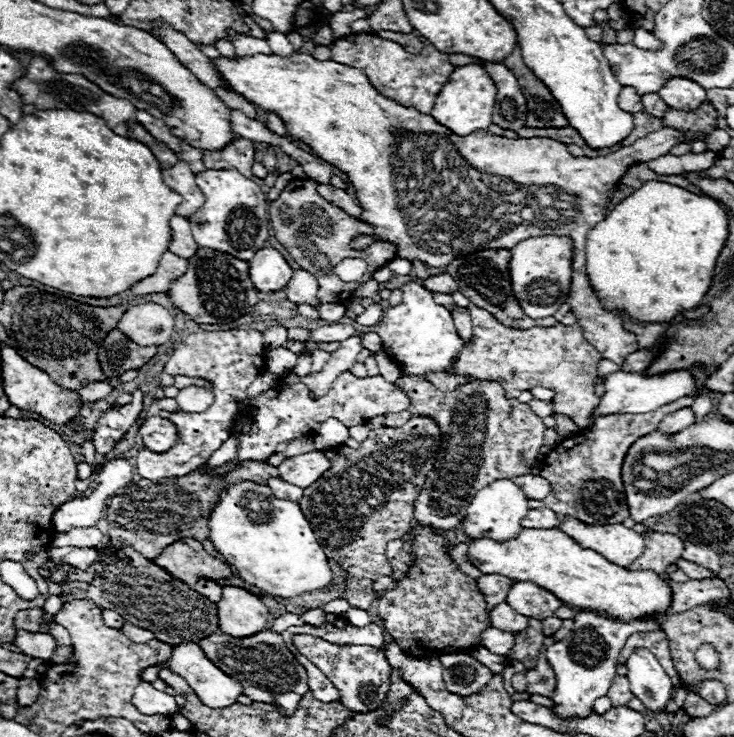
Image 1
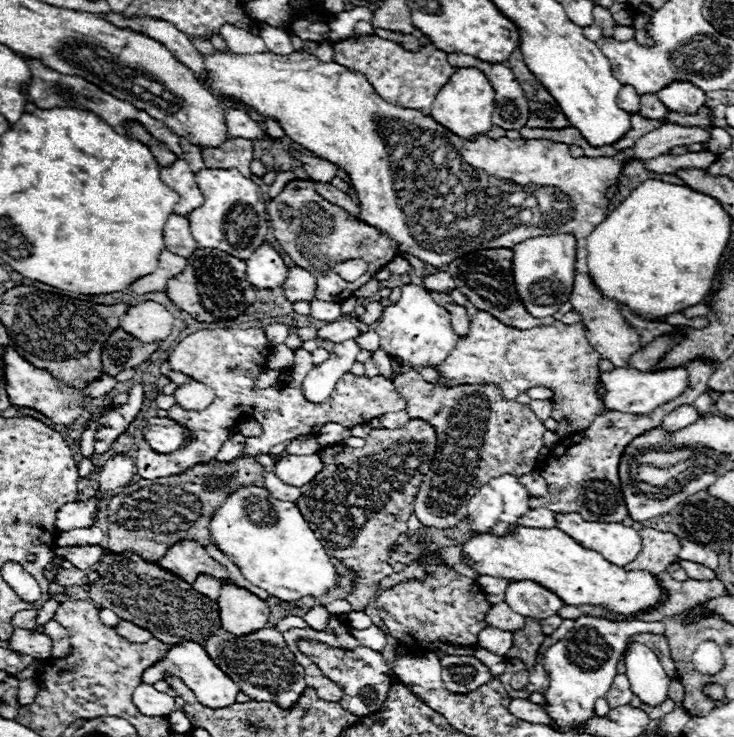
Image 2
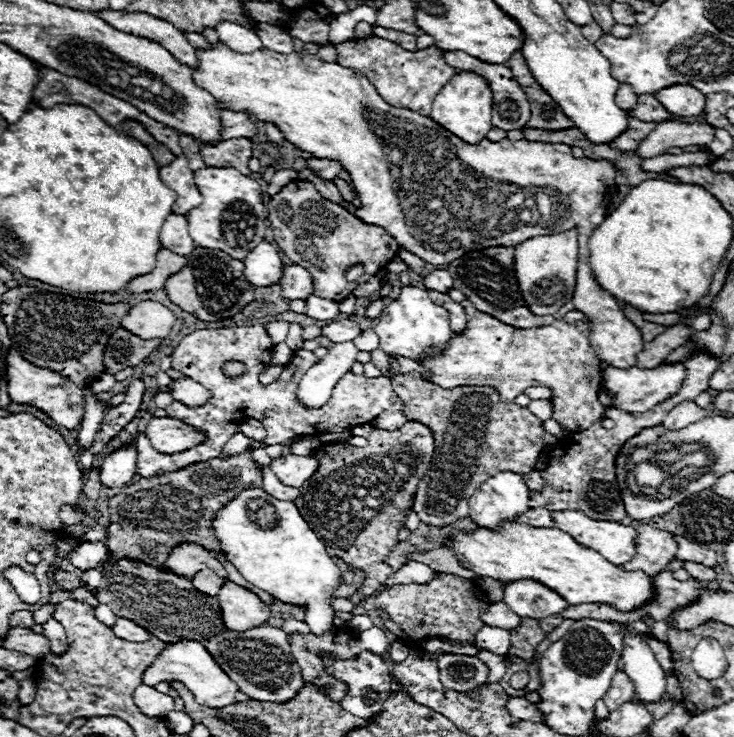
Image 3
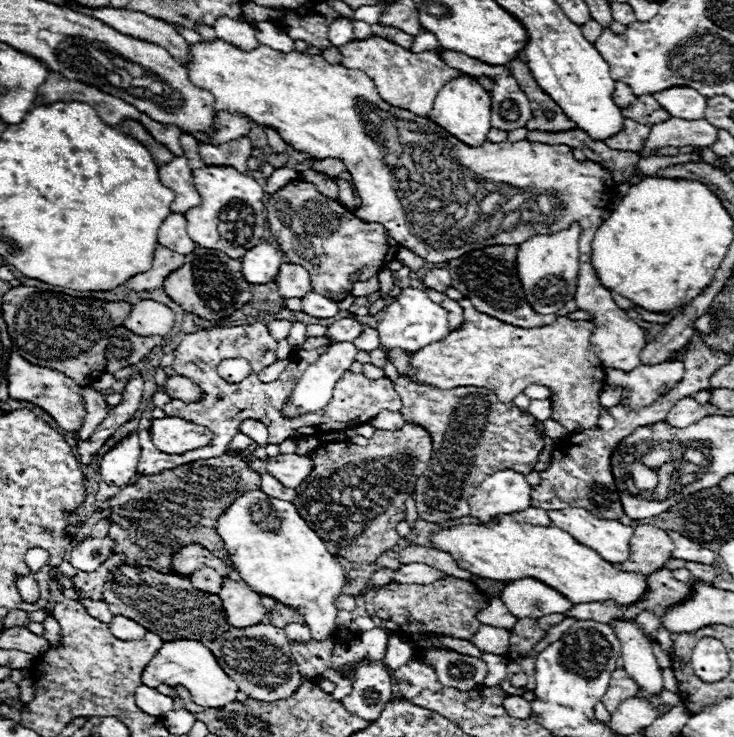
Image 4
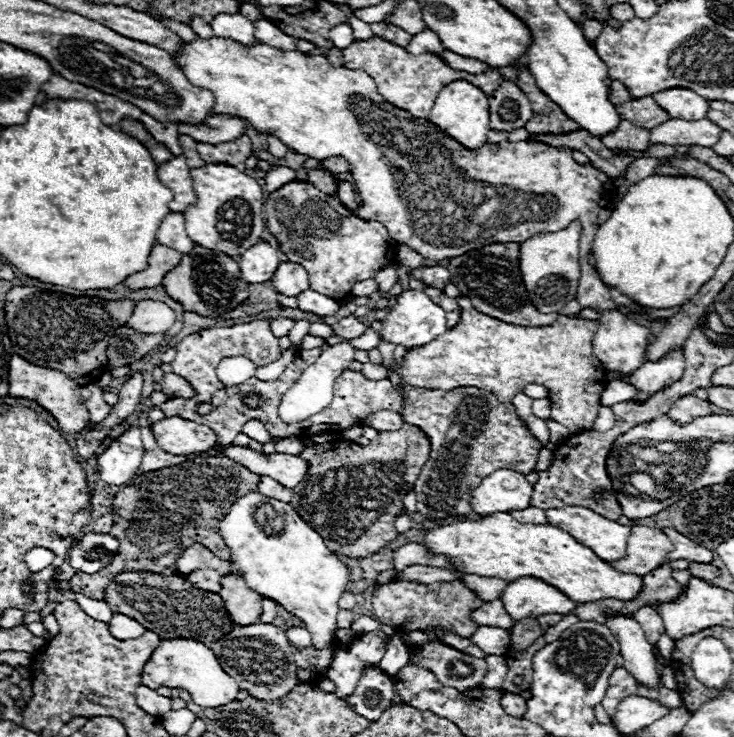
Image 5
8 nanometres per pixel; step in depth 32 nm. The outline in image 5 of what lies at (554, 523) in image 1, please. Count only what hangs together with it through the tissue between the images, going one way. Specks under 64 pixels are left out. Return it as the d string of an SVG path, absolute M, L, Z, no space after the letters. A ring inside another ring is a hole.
M528 506L526 510L514 510L510 512L514 520L518 522L524 522L524 524L550 524L548 518L546 518L546 512L542 508L534 508L534 506Z

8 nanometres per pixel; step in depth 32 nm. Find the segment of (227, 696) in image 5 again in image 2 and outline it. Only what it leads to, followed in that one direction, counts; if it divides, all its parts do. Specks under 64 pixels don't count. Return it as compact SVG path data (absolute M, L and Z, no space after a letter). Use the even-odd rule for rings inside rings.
M182 642L182 644L174 644L170 646L168 654L164 660L156 662L154 666L146 668L144 674L142 674L142 682L146 684L154 684L156 680L162 680L162 672L168 672L172 676L178 676L186 682L186 686L196 694L198 702L202 702L204 706L210 706L210 708L222 708L222 706L230 706L236 702L236 694L240 692L238 684L226 676L212 660L210 656L206 654L206 650L198 644L198 642Z

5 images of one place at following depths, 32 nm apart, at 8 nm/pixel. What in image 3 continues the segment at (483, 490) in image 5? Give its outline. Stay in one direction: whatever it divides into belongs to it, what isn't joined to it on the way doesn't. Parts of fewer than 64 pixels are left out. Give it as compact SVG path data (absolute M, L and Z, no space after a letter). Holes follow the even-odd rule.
M500 472L486 480L468 500L468 516L474 520L476 528L498 530L506 520L514 520L518 514L524 514L530 508L528 500L530 490L522 482L522 476Z

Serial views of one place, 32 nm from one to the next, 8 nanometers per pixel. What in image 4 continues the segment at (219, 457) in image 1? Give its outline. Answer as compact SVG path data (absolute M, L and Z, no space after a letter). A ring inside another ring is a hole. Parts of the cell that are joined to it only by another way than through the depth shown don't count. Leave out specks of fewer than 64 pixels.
M238 432L238 434L230 440L230 444L228 444L228 452L242 452L242 450L248 450L250 444L252 444L252 440L250 440L246 434Z

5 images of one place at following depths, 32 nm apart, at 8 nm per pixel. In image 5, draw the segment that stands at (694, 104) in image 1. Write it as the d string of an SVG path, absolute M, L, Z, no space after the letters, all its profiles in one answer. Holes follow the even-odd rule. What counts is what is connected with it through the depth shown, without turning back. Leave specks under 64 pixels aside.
M670 88L664 92L656 92L652 96L658 106L662 106L672 118L682 120L702 120L706 118L708 100L696 94L690 88Z

